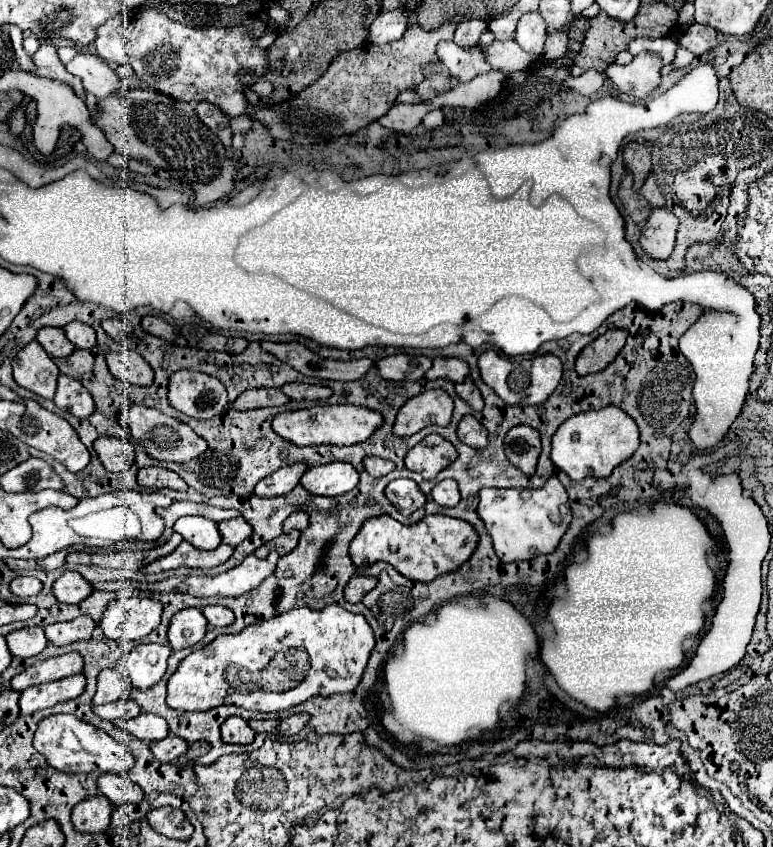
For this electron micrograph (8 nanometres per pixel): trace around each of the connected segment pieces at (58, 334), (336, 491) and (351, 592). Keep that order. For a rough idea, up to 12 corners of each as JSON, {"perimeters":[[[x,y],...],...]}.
{"perimeters":[[[42,327],[36,341],[50,357],[68,357],[74,345],[64,331]],[[350,463],[310,467],[300,483],[312,495],[334,497],[358,485]],[[352,577],[344,589],[350,603],[360,603],[374,589],[376,577]]]}

